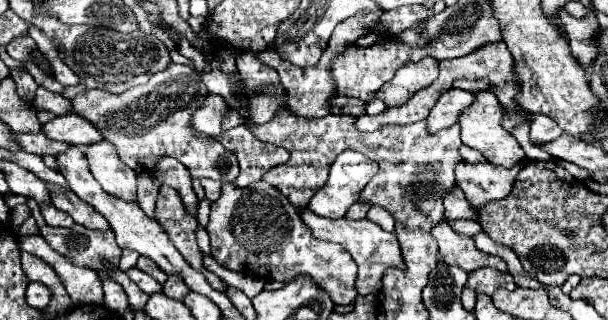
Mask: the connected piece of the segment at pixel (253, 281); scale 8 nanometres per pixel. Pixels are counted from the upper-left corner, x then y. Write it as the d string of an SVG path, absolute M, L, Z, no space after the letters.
M204 256L204 268L214 272L216 276L220 276L228 286L242 290L248 298L254 298L256 294L260 294L264 290L264 284L266 284L266 280L260 276L250 276L244 272L232 272L232 270L220 266L212 256Z

